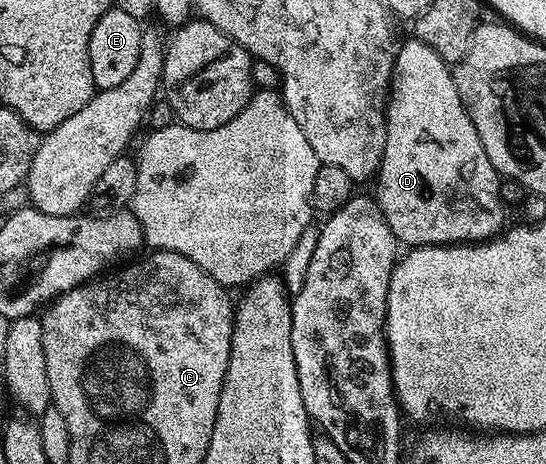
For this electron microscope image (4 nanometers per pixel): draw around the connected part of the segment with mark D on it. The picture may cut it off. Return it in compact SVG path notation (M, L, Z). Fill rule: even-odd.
M410 40L398 46L391 72L385 151L377 174L378 205L397 241L407 247L489 241L504 228L505 206L499 194L499 172L489 163L489 155L485 155L485 147L481 147L481 135L477 135L477 127L473 119L469 119L465 103L461 103L452 66L443 61L429 43Z

